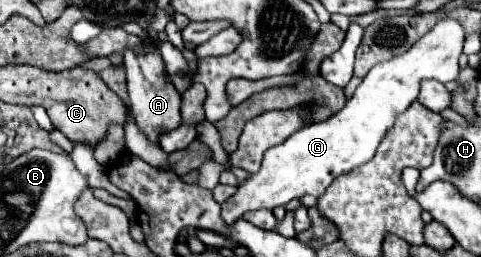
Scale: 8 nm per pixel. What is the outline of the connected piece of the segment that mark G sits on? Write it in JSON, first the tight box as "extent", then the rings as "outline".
{"extent":[224,18,464,224],"outline":[[[442,18],[410,50],[374,66],[338,114],[324,122],[304,126],[288,136],[282,144],[266,150],[260,170],[250,174],[248,180],[240,184],[240,190],[224,202],[224,222],[234,224],[246,212],[262,208],[274,210],[276,206],[284,206],[304,194],[318,198],[326,192],[334,178],[350,172],[354,166],[366,164],[374,156],[396,114],[402,114],[402,110],[406,110],[418,98],[422,80],[432,78],[442,84],[456,80],[460,72],[458,60],[462,46],[464,28],[460,22],[454,18]]]}

